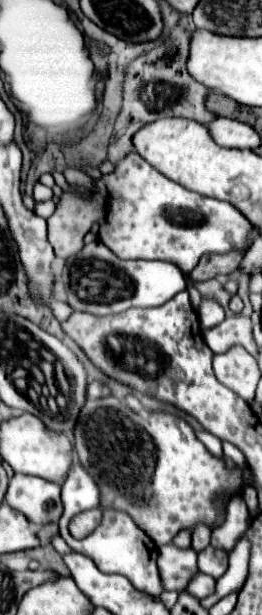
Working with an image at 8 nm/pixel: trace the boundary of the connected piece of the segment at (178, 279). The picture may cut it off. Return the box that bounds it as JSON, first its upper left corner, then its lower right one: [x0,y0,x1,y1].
[61,240,185,316]

